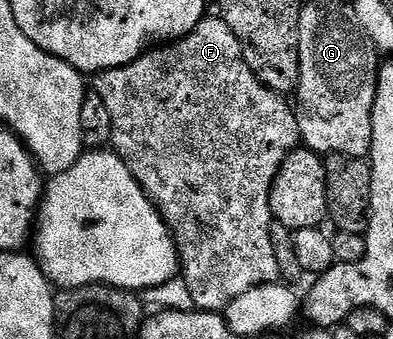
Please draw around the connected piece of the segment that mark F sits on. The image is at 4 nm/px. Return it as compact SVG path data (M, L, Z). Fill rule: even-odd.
M207 16L202 19L202 23L193 30L190 34L187 34L185 38L179 38L169 44L159 45L157 48L151 48L146 53L141 54L135 62L129 62L126 66L120 68L112 68L111 70L103 70L92 78L92 90L93 93L100 96L100 100L104 100L104 104L108 108L109 114L112 115L112 150L113 153L117 154L122 162L130 169L132 176L139 184L142 185L142 190L149 196L150 201L154 203L159 214L166 219L166 227L170 229L170 235L174 237L174 244L178 248L178 261L180 263L180 274L184 279L186 277L186 290L190 293L190 298L195 302L193 305L202 312L222 312L225 311L226 307L232 304L232 300L236 300L236 296L244 296L244 292L248 292L252 288L257 286L268 286L279 281L280 275L278 273L278 261L276 260L276 252L272 248L272 236L270 235L270 223L272 221L272 215L270 212L270 189L272 184L276 180L278 175L278 169L282 167L282 162L287 156L294 150L299 149L300 143L302 142L302 133L298 127L298 115L295 107L290 106L283 95L278 94L275 90L268 89L263 82L257 78L254 74L254 70L246 63L246 52L242 45L241 40L238 39L238 35L232 32L232 28L228 23L225 22L221 16Z

